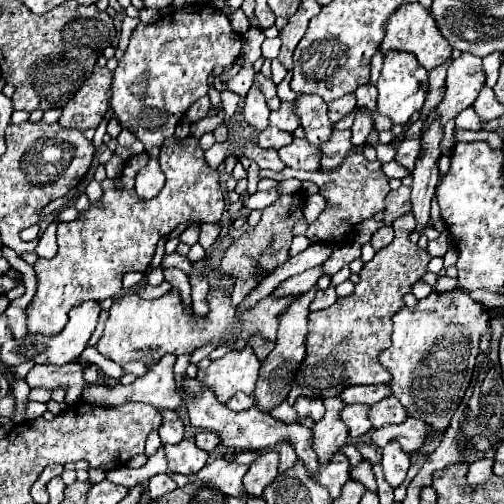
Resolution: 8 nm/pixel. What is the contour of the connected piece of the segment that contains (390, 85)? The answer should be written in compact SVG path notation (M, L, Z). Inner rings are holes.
M390 50L384 56L384 66L376 88L378 88L378 112L392 118L394 124L408 126L410 116L414 112L420 112L424 106L426 92L428 92L428 72L418 64L414 54Z

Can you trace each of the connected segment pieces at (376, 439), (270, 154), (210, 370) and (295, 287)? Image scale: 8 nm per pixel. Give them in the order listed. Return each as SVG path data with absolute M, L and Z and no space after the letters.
M408 418L402 424L386 424L378 430L374 430L372 432L372 442L378 448L384 448L388 442L396 440L404 452L412 452L420 444L424 444L426 432L428 432L428 428L426 428L426 424L422 424L422 420Z
M248 144L244 148L244 154L246 158L254 160L260 168L270 168L274 172L282 172L286 168L286 164L282 164L282 160L278 158L276 150L262 150L258 148L258 144Z
M250 346L240 352L228 352L226 356L214 360L206 370L198 370L196 380L202 388L208 388L216 394L216 400L226 404L236 392L252 394L258 380L260 362Z
M318 266L318 268L310 268L310 270L306 270L306 272L300 274L300 276L292 276L292 278L288 278L288 280L284 280L284 282L272 292L272 296L274 296L274 298L282 298L282 296L292 296L292 294L306 292L308 288L312 288L312 286L318 282L318 278L320 278L322 274L324 274L324 272L322 272L320 266Z

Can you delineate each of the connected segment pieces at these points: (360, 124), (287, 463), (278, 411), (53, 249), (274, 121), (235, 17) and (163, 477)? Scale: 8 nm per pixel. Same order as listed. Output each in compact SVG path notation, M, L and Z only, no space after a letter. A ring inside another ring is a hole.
M358 108L358 112L356 112L356 118L354 118L354 124L352 124L352 138L350 138L350 142L354 144L354 148L360 148L360 146L364 146L366 144L366 138L368 138L368 134L372 132L372 128L374 128L374 124L372 124L372 114L374 112L370 112L370 110L366 110L366 108Z
M280 444L278 454L280 454L280 468L278 468L278 472L286 472L286 468L292 468L294 460L298 460L292 444Z
M286 400L280 406L276 406L274 410L270 410L270 416L274 416L276 420L282 420L284 424L296 424L296 422L300 422L300 424L304 424L308 428L314 424L312 420L302 420Z
M60 220L52 222L43 233L35 249L38 257L52 259L57 254L58 244L56 231L59 224Z
M282 102L282 106L274 112L270 112L270 126L276 126L286 132L294 132L300 126L298 116L294 114L294 104L292 102Z
M236 10L236 12L230 16L230 22L232 22L232 28L234 28L236 32L240 32L240 34L248 32L248 28L250 28L248 18L246 18L246 14L244 14L242 10Z
M156 474L156 476L150 478L150 482L148 482L148 494L150 494L152 500L162 498L164 494L172 492L174 488L178 488L178 486L176 486L176 482L174 482L168 474Z

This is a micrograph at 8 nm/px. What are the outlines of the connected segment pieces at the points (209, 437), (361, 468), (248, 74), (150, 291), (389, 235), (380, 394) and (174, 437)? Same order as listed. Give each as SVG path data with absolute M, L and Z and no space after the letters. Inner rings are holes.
M202 430L202 432L196 434L196 444L198 444L198 448L202 448L206 452L212 452L220 444L220 440L218 440L218 436L214 432Z
M362 460L358 466L352 466L352 468L350 468L350 476L352 476L354 480L362 482L368 490L378 492L378 490L376 490L378 486L376 486L376 480L374 480L374 472L372 472L372 466L370 466L368 460Z
M242 68L240 74L236 74L236 76L230 80L228 88L230 88L232 92L240 94L240 96L246 96L246 92L248 92L250 86L252 86L252 78L254 78L254 70L252 70L252 68Z
M162 282L160 286L150 286L150 284L144 284L144 286L140 286L140 288L136 290L136 294L138 294L140 298L152 300L152 298L158 298L158 296L166 294L170 288L172 288L172 286L170 286L170 284L166 284L166 282Z
M390 226L380 228L380 230L372 236L372 246L374 246L374 250L380 250L380 248L388 246L388 244L392 242L392 238L394 238L394 232L392 232Z
M386 384L378 386L350 386L340 394L340 400L344 404L366 404L372 406L378 400L390 396L390 388Z
M160 410L162 414L162 428L160 438L162 444L178 444L184 438L184 424L174 410Z

